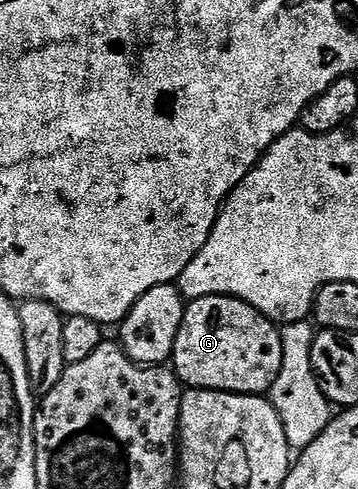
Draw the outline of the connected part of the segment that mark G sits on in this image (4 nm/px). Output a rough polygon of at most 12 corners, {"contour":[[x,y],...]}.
{"contour":[[251,304],[186,305],[171,359],[186,387],[265,396],[283,340]]}

